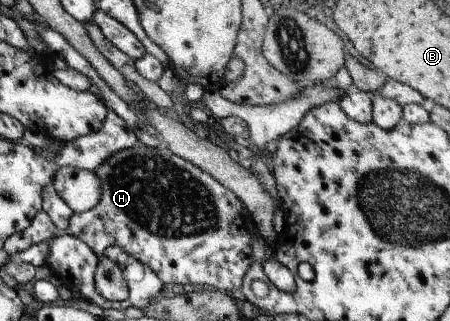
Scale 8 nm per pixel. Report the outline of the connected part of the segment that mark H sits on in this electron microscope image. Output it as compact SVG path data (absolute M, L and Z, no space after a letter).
M141 144L112 154L107 160L99 164L93 172L98 176L101 183L100 199L97 206L82 213L72 214L63 234L77 237L97 255L111 245L122 248L129 256L136 258L141 264L146 264L155 273L155 276L161 280L162 284L181 284L181 286L183 284L201 284L201 286L212 287L222 293L224 290L228 290L229 294L231 290L240 288L243 275L252 263L250 244L251 234L253 234L254 229L252 228L248 233L245 231L245 220L240 217L241 212L245 209L244 204L233 192L219 184L210 174L173 154L169 149L159 150L156 147L148 147Z

